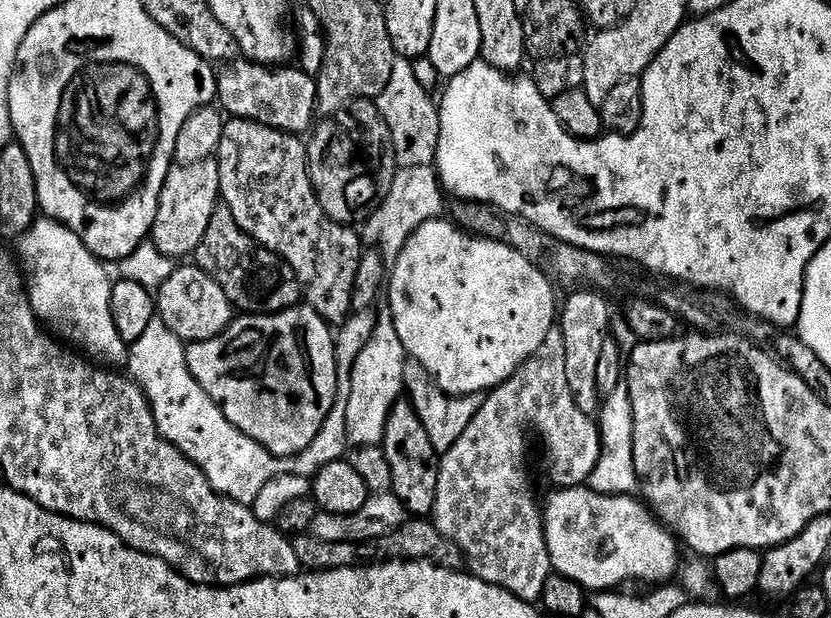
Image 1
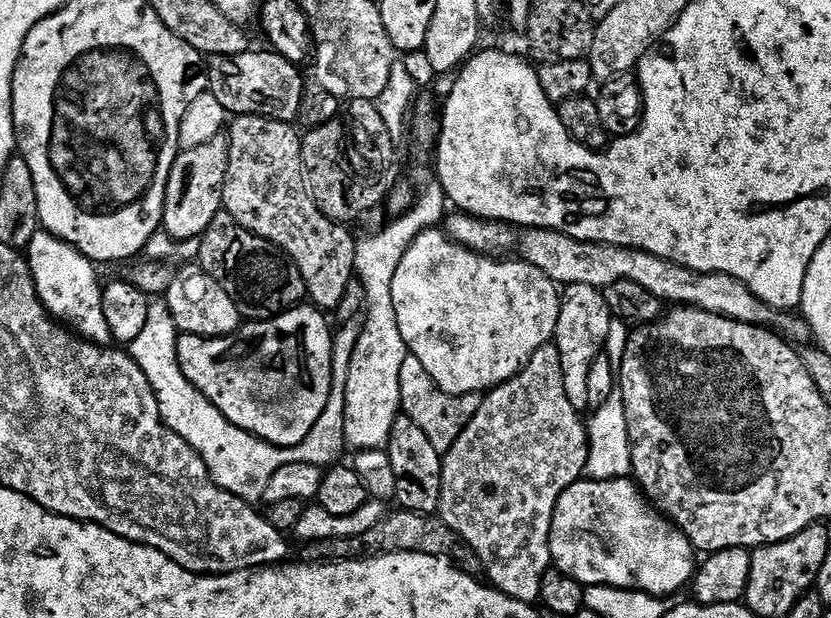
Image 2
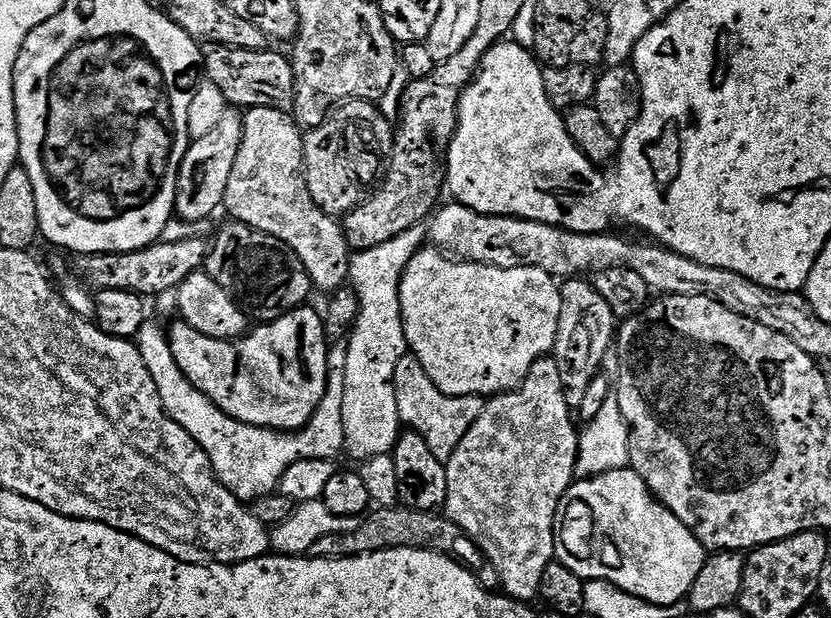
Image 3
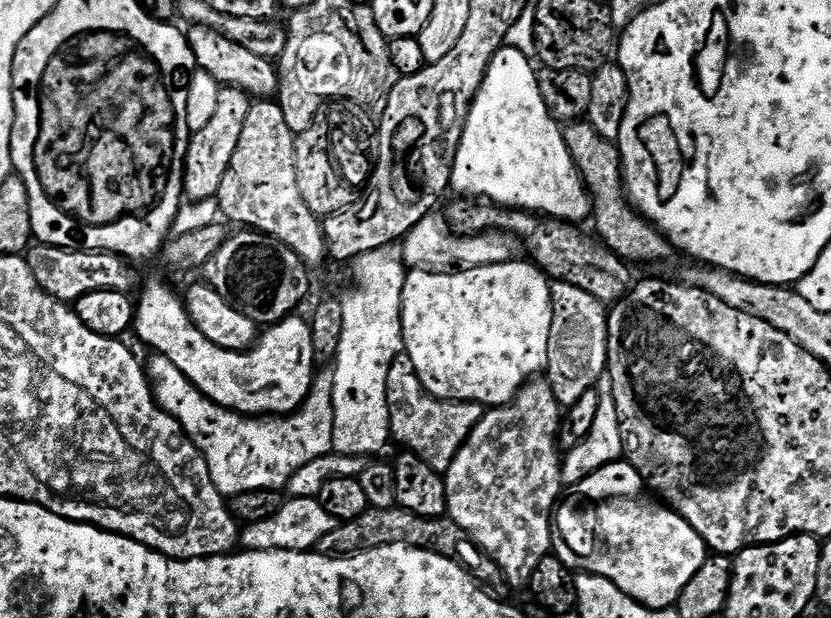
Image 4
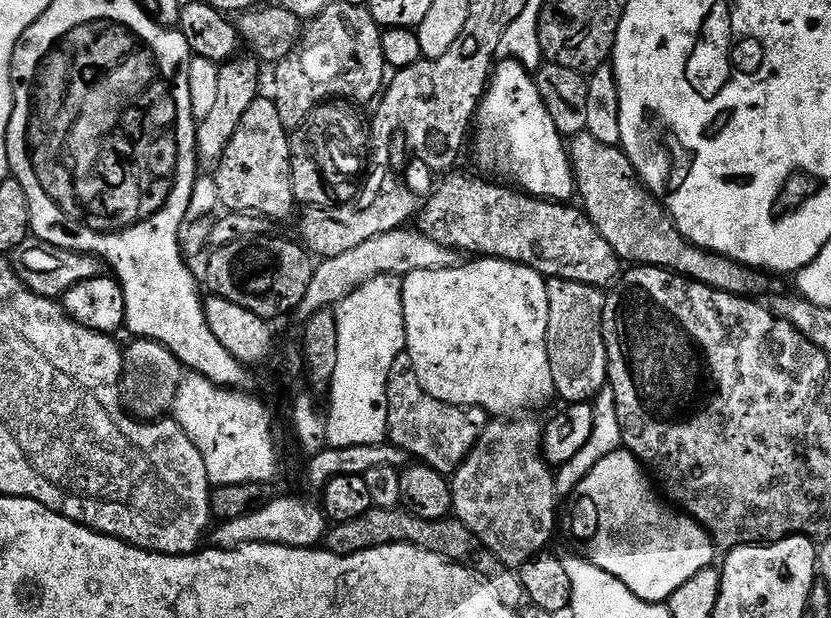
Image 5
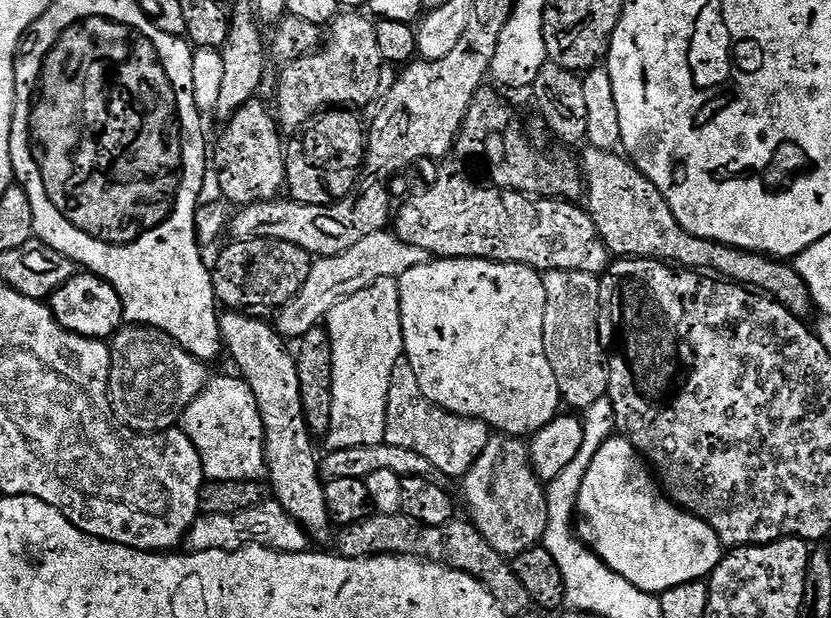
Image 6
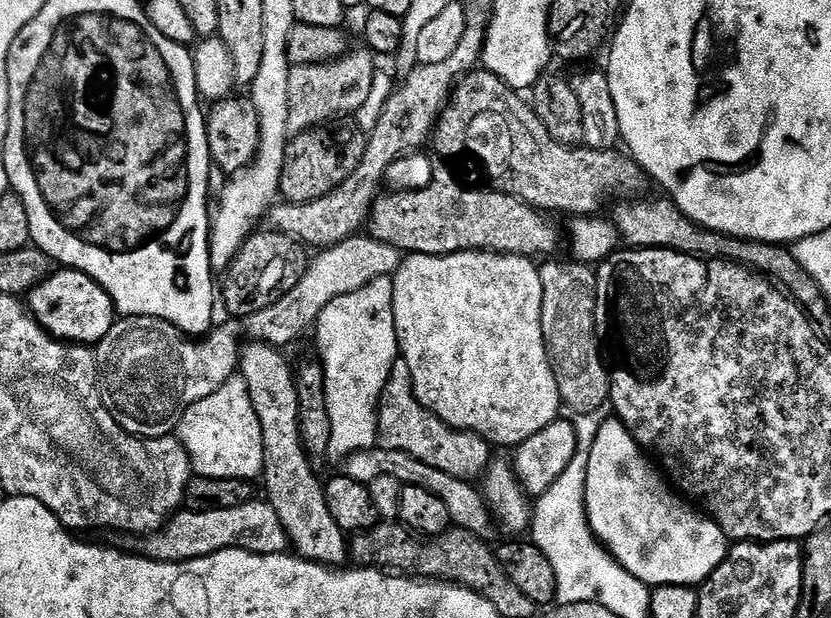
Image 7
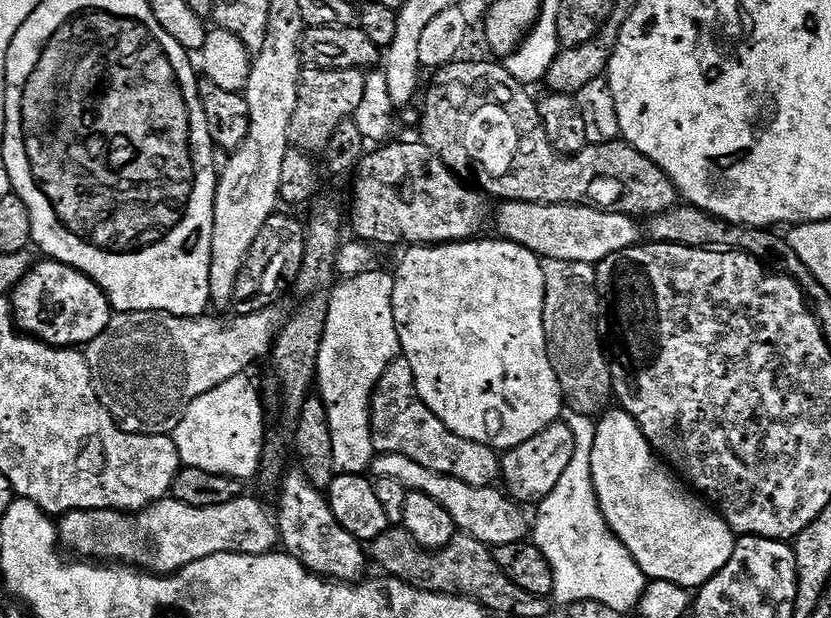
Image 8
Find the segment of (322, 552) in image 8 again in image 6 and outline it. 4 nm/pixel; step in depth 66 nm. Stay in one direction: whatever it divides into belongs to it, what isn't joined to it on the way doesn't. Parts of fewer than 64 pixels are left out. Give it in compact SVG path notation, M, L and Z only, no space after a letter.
M228 310L219 317L219 321L223 347L232 355L233 362L240 367L239 375L250 386L258 402L258 410L262 414L264 463L267 479L272 479L271 495L280 503L282 510L290 514L290 518L294 518L304 527L313 541L324 540L328 536L328 528L333 527L333 522L326 510L325 481L320 478L320 460L318 455L316 456L315 446L312 445L314 437L308 431L306 414L302 410L302 390L298 386L298 366L293 349L286 343L285 337L281 336L269 321L267 324L259 315Z

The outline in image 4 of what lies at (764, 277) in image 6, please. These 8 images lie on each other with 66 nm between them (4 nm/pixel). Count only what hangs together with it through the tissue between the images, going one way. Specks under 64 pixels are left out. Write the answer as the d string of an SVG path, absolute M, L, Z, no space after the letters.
M587 119L569 123L563 129L566 150L580 171L588 194L592 198L591 219L596 220L596 232L601 244L624 260L636 264L660 264L674 255L672 243L640 212L632 207L623 187L620 149L617 141L602 138Z

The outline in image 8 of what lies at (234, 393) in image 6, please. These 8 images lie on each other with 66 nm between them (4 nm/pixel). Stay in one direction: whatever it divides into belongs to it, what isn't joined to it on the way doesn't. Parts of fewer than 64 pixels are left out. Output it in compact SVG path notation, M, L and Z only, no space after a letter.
M250 376L226 378L222 386L214 386L214 390L190 402L182 422L170 433L183 467L210 470L210 474L232 476L245 482L261 471L260 459L266 443L264 404Z

